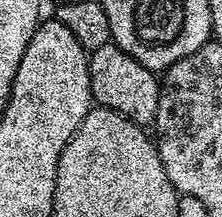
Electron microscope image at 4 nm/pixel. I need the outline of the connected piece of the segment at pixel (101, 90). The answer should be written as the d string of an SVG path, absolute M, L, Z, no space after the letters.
M114 41L101 45L101 49L90 52L89 85L91 98L100 107L108 107L125 117L129 121L140 125L154 124L157 117L157 101L159 100L160 76L150 71L141 61L137 61L125 49L118 47Z

